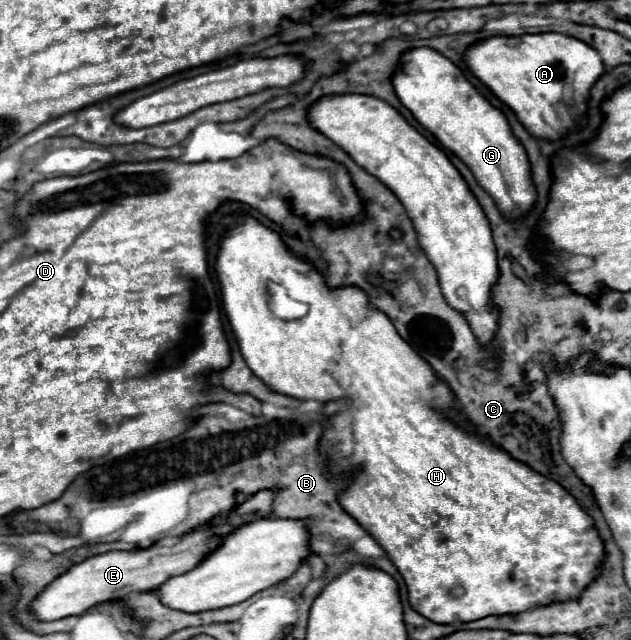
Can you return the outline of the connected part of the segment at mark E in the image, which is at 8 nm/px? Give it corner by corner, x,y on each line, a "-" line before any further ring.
259,491
247,499
243,499
237,509
231,513
229,521
217,521
201,531
191,531
189,535
181,537
173,547
149,547
149,549
135,549
135,551
109,551
103,555
89,557
69,571
59,575
51,581
29,605
31,615
37,621
57,621
69,615
81,615
87,609
105,603
105,601
123,601
133,591
153,591
159,583
165,583
171,575
181,575
183,571
191,571
195,563
199,563
199,555
207,551
207,543
211,543
211,535
215,531
231,531
239,523
249,523
251,519
263,517
271,511
271,491

